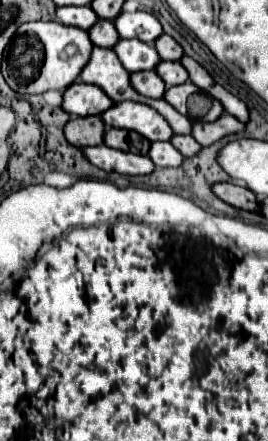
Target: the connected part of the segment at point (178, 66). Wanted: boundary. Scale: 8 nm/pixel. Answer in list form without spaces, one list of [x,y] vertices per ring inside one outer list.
[[[161,62],[155,70],[157,70],[157,74],[165,80],[167,88],[185,84],[185,82],[189,80],[189,74],[187,74],[187,70],[183,68],[181,62]]]

